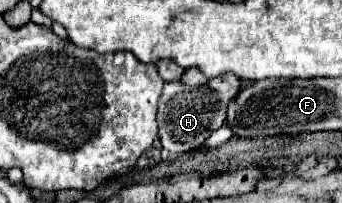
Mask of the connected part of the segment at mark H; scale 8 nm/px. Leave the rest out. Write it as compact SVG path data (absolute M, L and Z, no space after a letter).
M198 68L186 70L186 84L182 80L164 84L158 104L158 138L162 148L172 154L196 150L210 136L210 132L224 124L226 106L238 94L238 88L240 80L234 78L234 74L206 78Z

